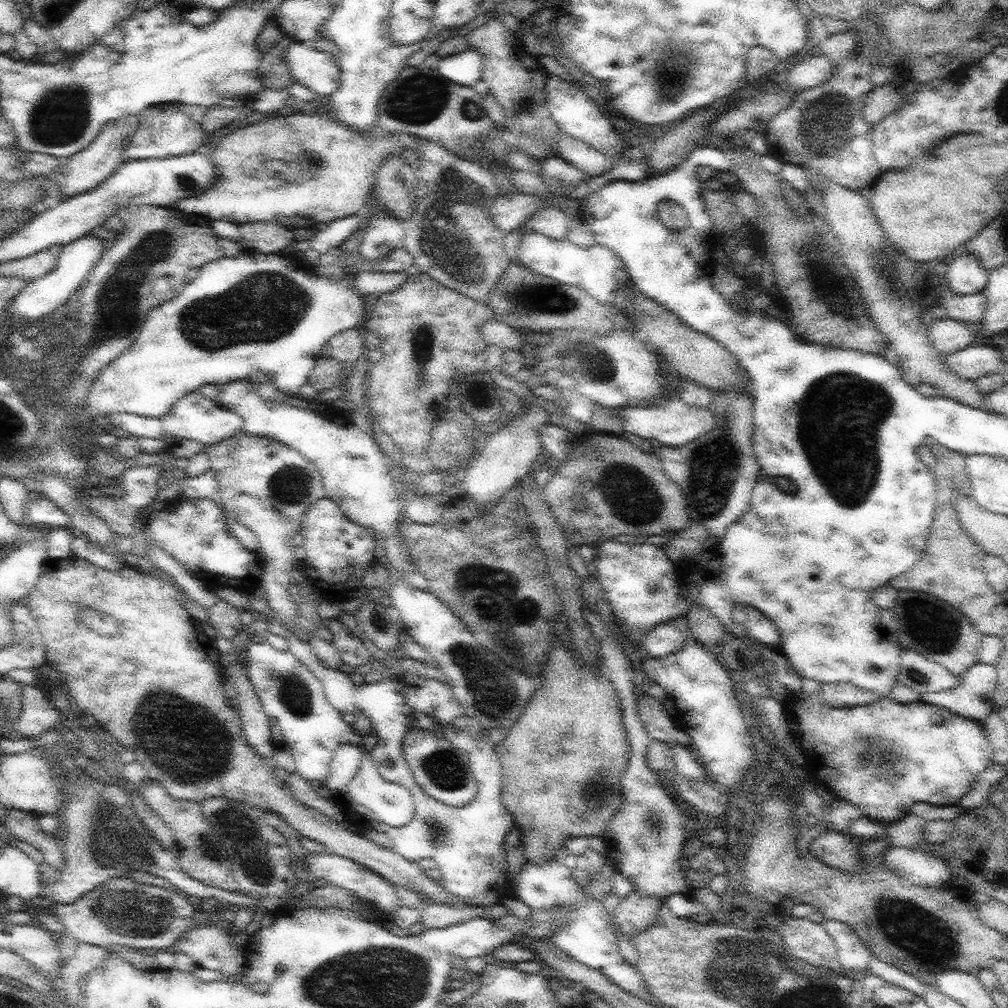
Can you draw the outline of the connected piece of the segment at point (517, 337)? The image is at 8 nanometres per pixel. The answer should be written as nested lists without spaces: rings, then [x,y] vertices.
[[[490,319],[488,322],[479,326],[482,338],[496,346],[499,346],[503,351],[510,348],[515,351],[520,351],[521,346],[527,343],[527,338],[523,332],[515,326],[509,326],[506,319],[499,321],[498,319]]]

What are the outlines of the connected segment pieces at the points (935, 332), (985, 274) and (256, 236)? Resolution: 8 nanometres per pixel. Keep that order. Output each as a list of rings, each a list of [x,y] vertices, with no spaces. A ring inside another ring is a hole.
[[[953,318],[929,320],[929,337],[940,354],[954,354],[967,346],[974,345],[977,338],[969,324]]]
[[[964,251],[956,256],[951,256],[949,260],[950,269],[946,275],[949,288],[952,289],[956,294],[969,295],[974,294],[978,291],[983,291],[988,284],[989,272],[983,268],[983,264],[978,256]]]
[[[244,223],[239,229],[246,251],[256,250],[267,255],[282,251],[294,242],[293,229],[278,223]]]

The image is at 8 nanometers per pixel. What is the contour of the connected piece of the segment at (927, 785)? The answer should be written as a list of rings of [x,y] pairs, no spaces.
[[[799,692],[797,695],[792,694],[782,705],[784,707],[784,716],[790,728],[789,734],[796,742],[797,749],[802,751],[806,758],[806,773],[810,774],[811,777],[815,777],[817,785],[827,788],[835,797],[843,798],[855,804],[863,816],[869,819],[873,818],[873,820],[883,820],[884,822],[899,821],[910,813],[910,809],[916,802],[929,802],[936,806],[957,805],[962,796],[970,791],[972,784],[976,782],[976,776],[994,763],[993,748],[987,734],[984,732],[981,721],[964,718],[964,716],[960,716],[948,710],[948,708],[936,706],[924,700],[903,704],[888,697],[870,704],[834,708],[824,700],[820,692],[806,696]]]

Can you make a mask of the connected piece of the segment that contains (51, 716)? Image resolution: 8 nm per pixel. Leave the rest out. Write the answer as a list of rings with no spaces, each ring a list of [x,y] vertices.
[[[42,680],[34,685],[21,684],[23,709],[19,721],[13,725],[11,731],[19,732],[24,739],[36,740],[50,728],[55,728],[62,734],[65,732],[65,727],[61,724],[61,714],[50,704],[44,686]]]

